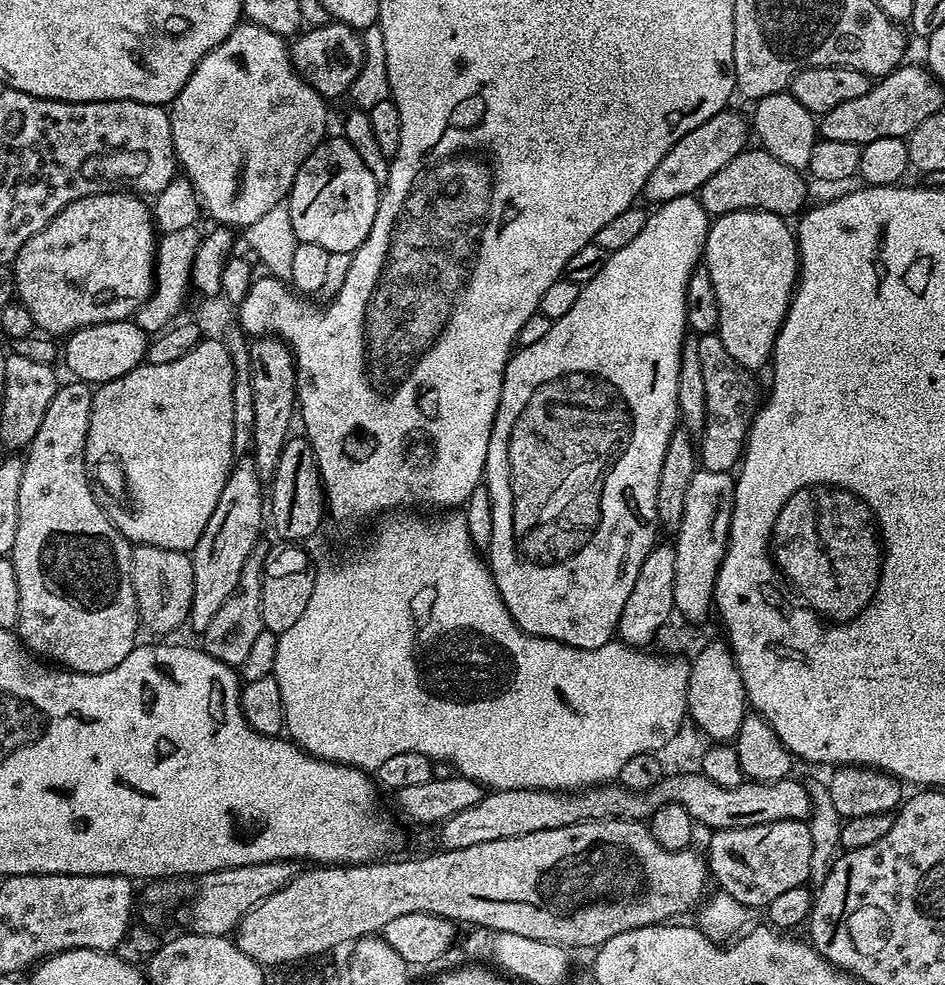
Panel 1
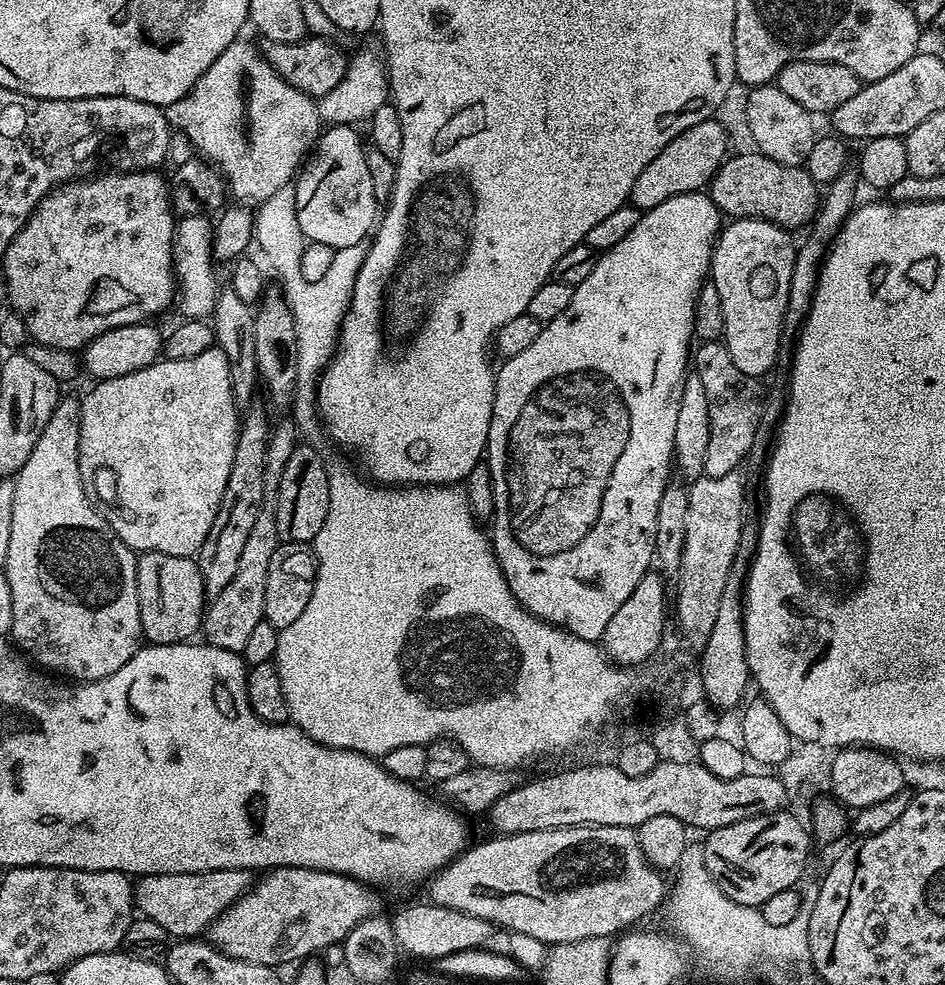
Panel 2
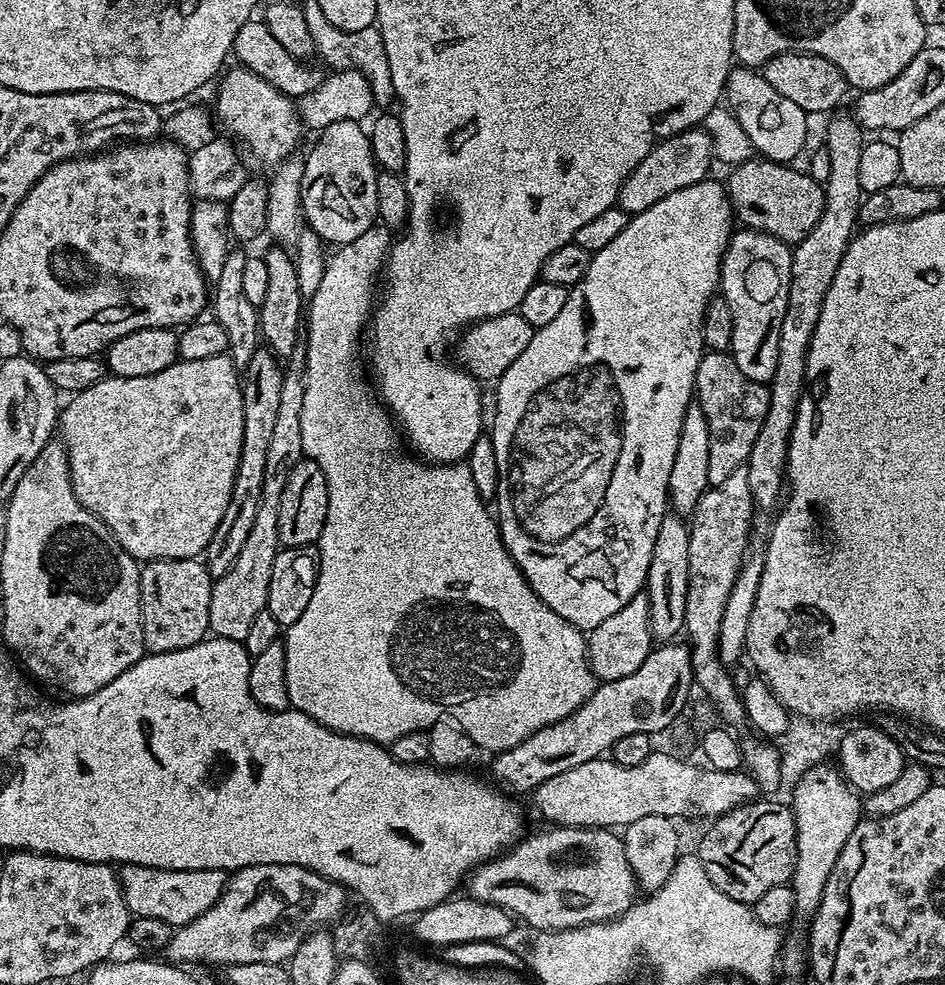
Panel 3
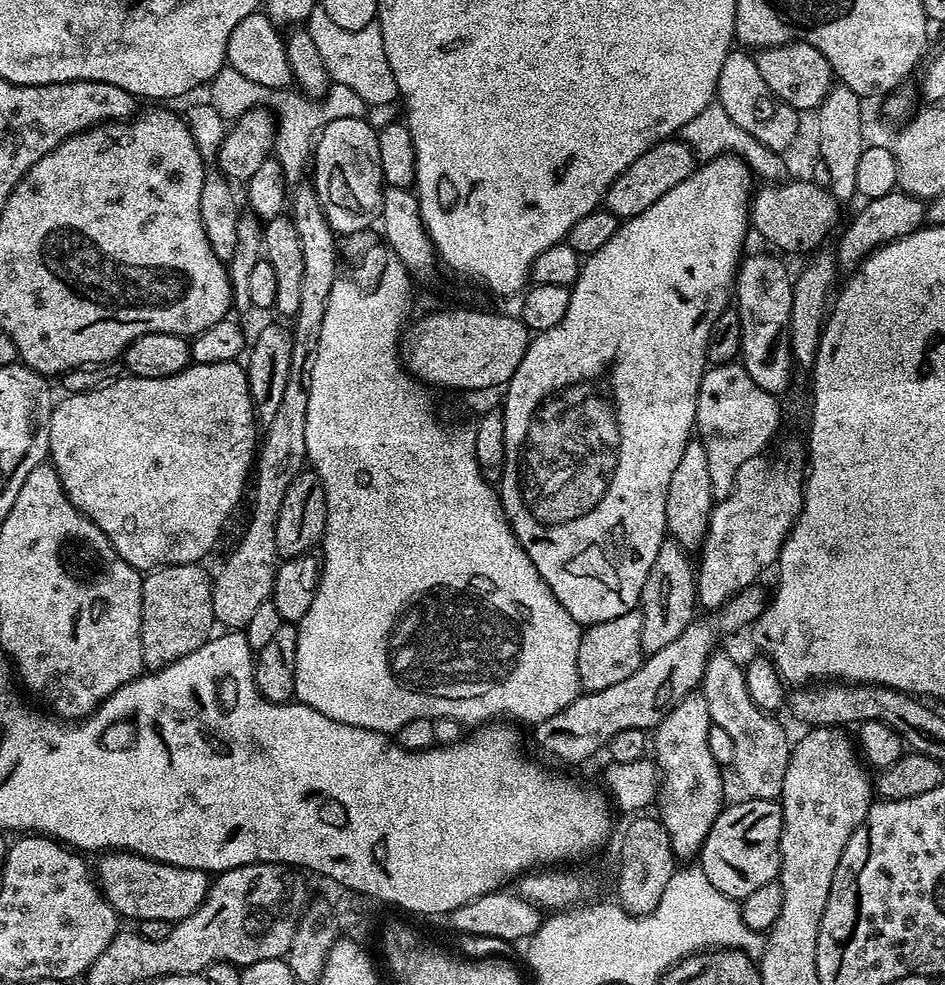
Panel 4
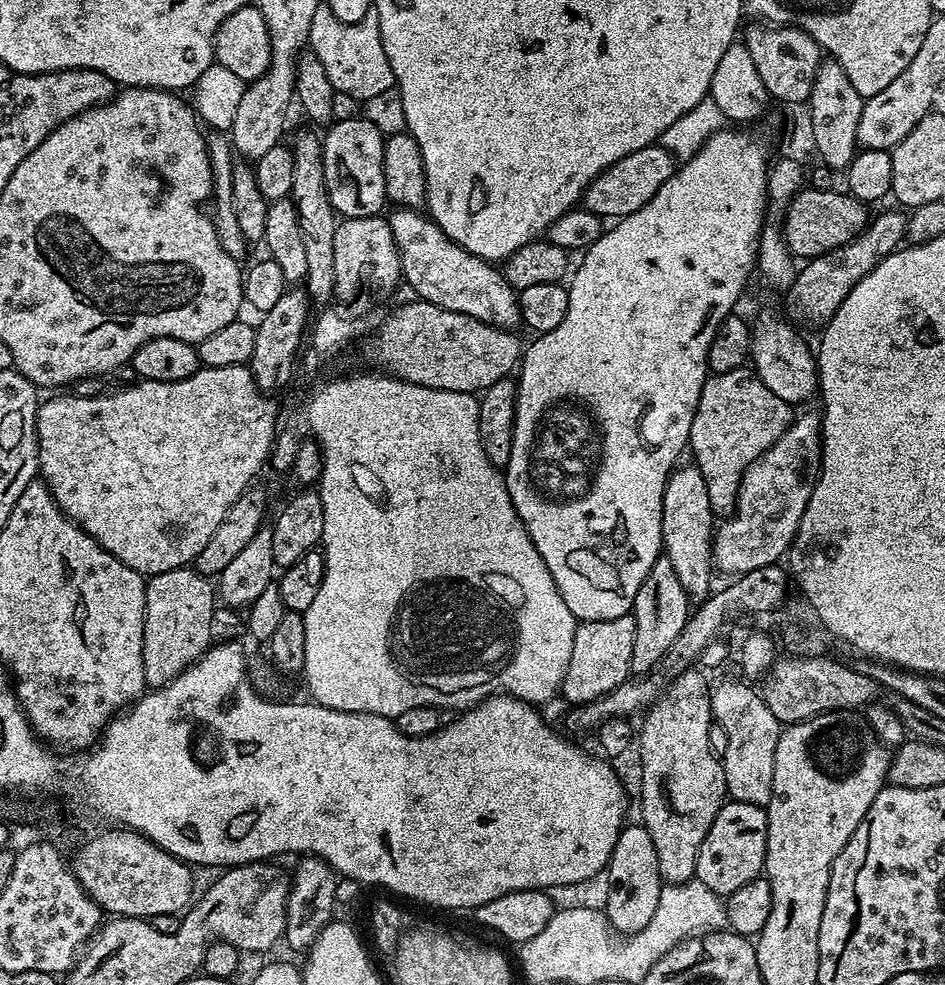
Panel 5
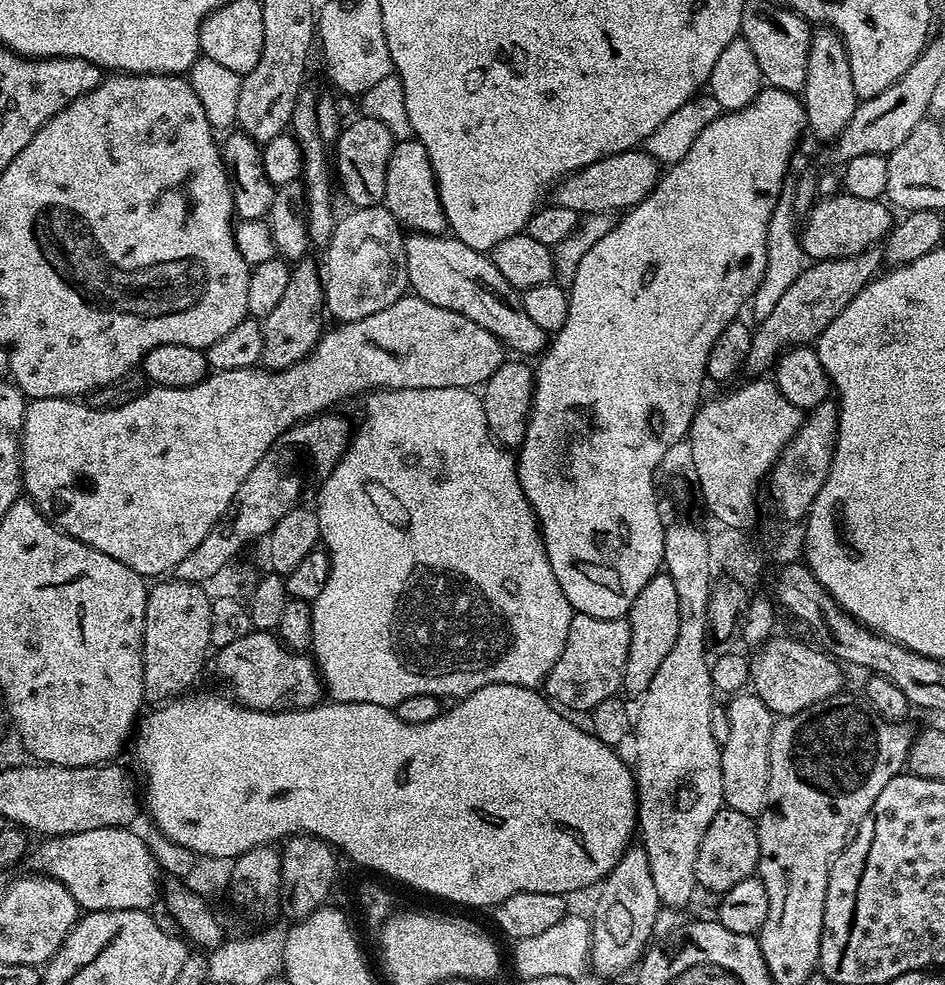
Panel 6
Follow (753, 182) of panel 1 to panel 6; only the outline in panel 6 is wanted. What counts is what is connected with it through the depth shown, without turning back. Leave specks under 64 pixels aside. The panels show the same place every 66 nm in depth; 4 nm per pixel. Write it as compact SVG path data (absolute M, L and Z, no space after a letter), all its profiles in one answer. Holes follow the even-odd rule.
M847 194L817 199L803 217L798 232L801 248L815 262L853 256L877 247L892 230L894 215L891 211L893 209L883 199L854 198Z

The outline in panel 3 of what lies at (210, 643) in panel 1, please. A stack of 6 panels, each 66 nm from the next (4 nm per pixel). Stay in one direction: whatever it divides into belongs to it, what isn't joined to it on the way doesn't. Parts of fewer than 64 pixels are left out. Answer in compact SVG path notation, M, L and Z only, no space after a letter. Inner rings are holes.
M298 346L292 352L292 355L287 357L286 367L284 368L282 395L278 401L278 415L272 431L270 451L266 454L266 474L262 478L262 495L258 500L254 523L245 539L245 543L241 547L241 551L238 553L238 558L234 560L230 570L213 581L208 627L209 631L215 636L244 641L247 631L250 630L251 622L254 622L257 614L265 611L267 607L271 567L274 566L274 558L277 557L281 545L280 535L278 534L278 509L281 506L282 490L286 490L286 478L290 478L290 470L294 470L294 466L299 460L305 459L304 451L302 450L302 394L304 393L305 370L306 347Z

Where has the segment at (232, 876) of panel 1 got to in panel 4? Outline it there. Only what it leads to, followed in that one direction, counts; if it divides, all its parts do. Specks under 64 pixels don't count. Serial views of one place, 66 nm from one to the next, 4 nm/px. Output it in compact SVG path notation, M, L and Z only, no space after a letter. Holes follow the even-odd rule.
M109 850L99 857L100 865L95 865L94 875L101 892L114 906L121 917L128 916L133 922L162 918L163 920L185 920L202 906L208 893L209 873L197 868L179 868L173 864L163 864L148 860L137 852Z

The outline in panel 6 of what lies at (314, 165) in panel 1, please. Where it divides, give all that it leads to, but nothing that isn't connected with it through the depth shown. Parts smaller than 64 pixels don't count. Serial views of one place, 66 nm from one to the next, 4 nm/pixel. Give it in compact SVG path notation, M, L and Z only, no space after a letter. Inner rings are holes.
M372 117L357 118L353 124L345 123L340 129L340 136L334 145L334 172L338 177L338 188L344 191L352 208L369 208L384 203L384 187L386 186L386 166L392 153L394 143L390 130L381 121Z

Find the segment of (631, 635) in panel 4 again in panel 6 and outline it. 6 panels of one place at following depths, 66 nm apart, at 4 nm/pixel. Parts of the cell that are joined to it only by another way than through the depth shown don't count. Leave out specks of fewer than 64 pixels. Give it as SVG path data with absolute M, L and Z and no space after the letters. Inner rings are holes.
M581 612L575 613L570 622L566 646L543 682L543 695L547 696L553 705L569 713L591 713L592 708L598 706L598 702L621 691L624 684L626 654L629 650L630 625L627 619L607 620L590 618L590 614Z

